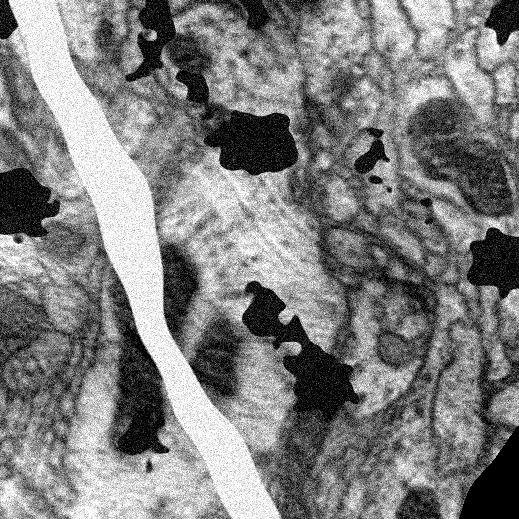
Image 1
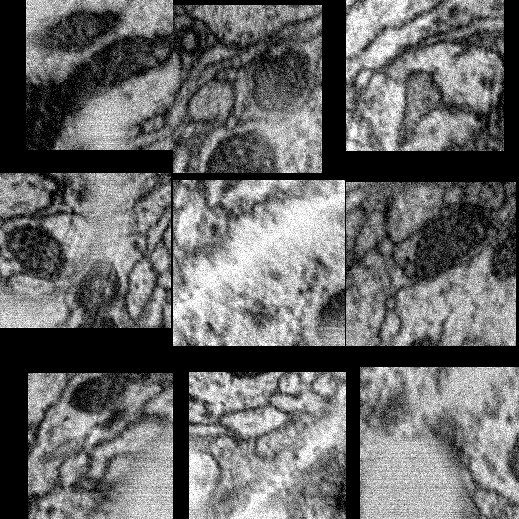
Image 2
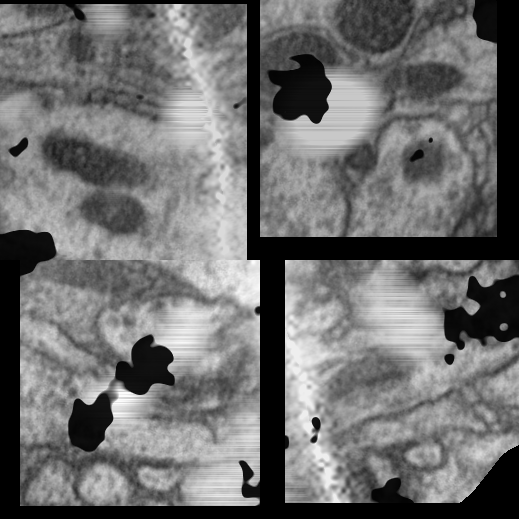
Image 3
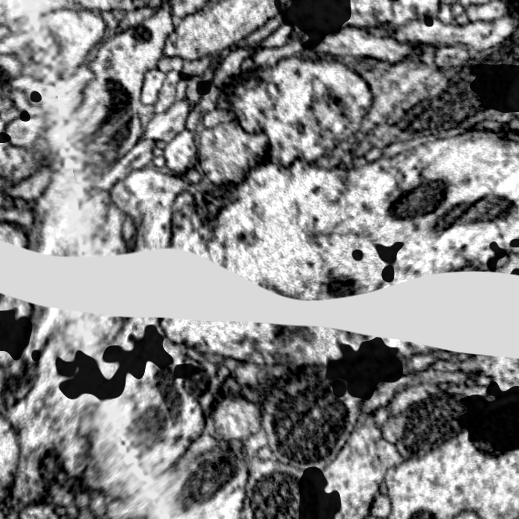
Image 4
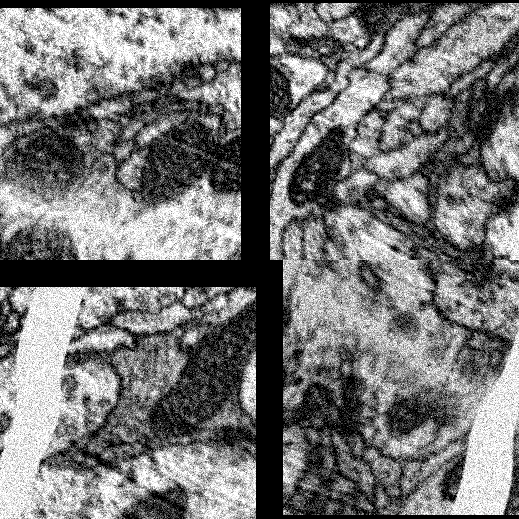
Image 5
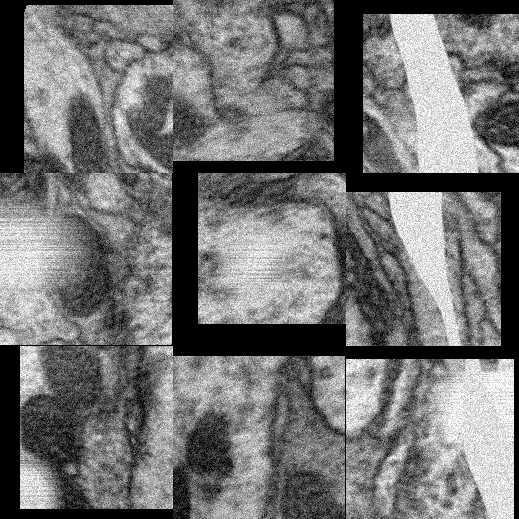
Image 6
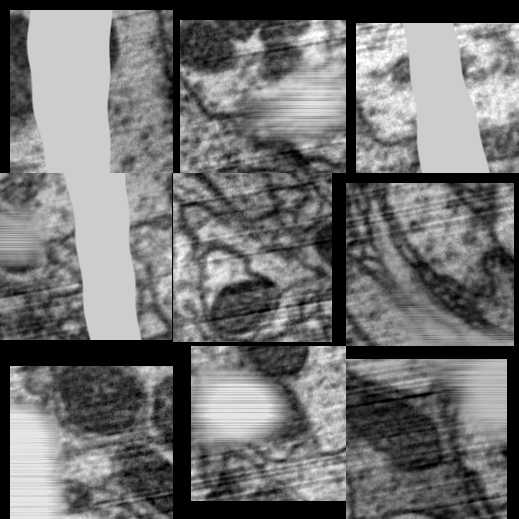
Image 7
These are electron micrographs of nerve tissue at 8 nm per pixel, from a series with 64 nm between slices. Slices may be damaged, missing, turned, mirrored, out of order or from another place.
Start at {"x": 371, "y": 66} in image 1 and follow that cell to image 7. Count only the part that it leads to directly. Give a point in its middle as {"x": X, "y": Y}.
{"x": 62, "y": 281}

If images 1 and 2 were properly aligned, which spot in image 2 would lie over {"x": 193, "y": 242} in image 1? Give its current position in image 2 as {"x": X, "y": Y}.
{"x": 306, "y": 339}

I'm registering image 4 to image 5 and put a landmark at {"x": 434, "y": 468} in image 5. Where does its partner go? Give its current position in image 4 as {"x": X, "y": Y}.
{"x": 173, "y": 476}

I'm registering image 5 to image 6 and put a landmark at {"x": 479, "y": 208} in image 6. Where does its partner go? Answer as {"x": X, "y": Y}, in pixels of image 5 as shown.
{"x": 344, "y": 74}

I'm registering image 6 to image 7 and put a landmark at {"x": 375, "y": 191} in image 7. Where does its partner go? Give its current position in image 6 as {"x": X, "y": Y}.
{"x": 384, "y": 423}

